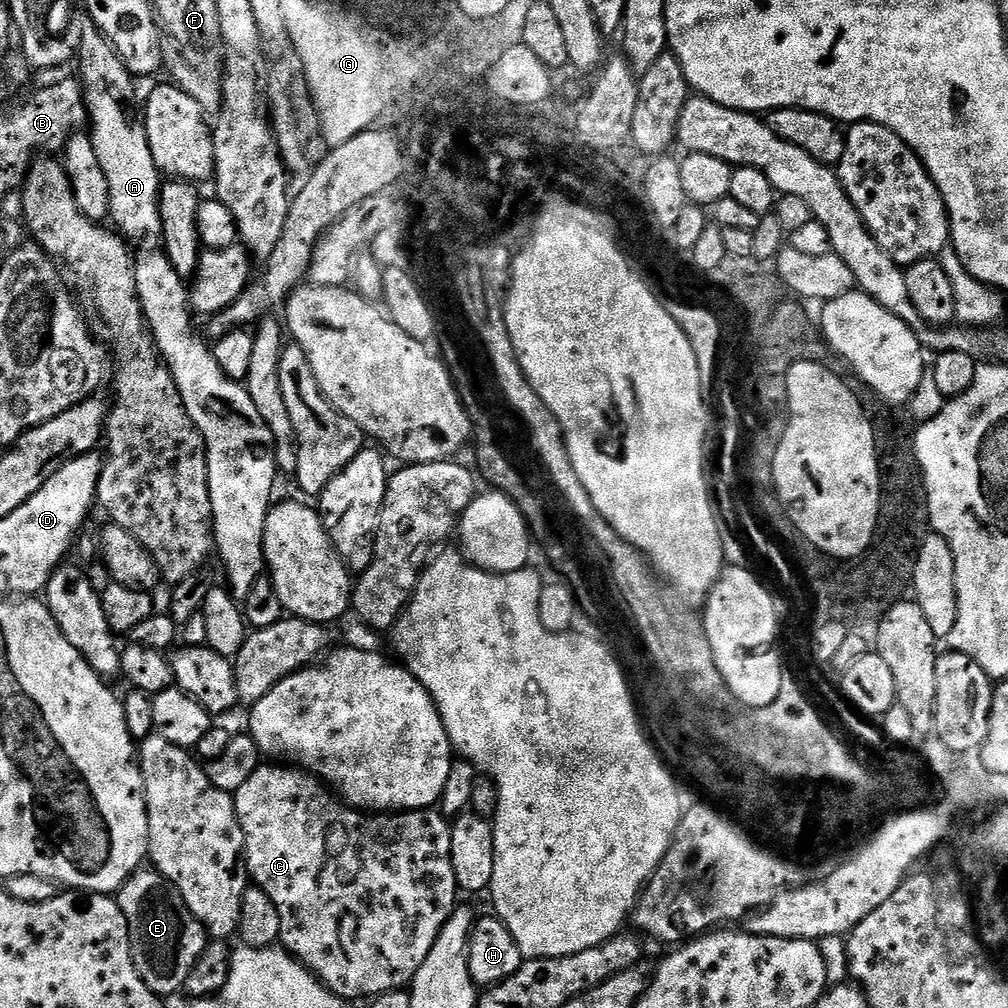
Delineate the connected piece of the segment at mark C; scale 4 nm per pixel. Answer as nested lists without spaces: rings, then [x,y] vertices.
[[[261,763],[260,768],[254,770],[254,774],[250,774],[250,778],[245,784],[234,793],[234,799],[238,822],[242,826],[244,835],[244,863],[251,883],[257,888],[266,890],[266,894],[270,894],[270,902],[274,902],[274,906],[278,906],[278,914],[282,918],[279,943],[291,952],[305,968],[309,968],[334,995],[342,997],[343,1000],[355,1002],[355,1000],[362,999],[363,996],[371,998],[390,990],[407,989],[411,985],[418,966],[422,966],[422,962],[426,962],[426,954],[430,954],[430,946],[434,946],[442,926],[446,926],[450,914],[458,906],[454,862],[450,858],[452,825],[449,817],[439,810],[369,814],[367,811],[353,808],[343,799],[337,798],[311,772],[301,770],[296,766],[279,768],[276,764],[279,763]]]

